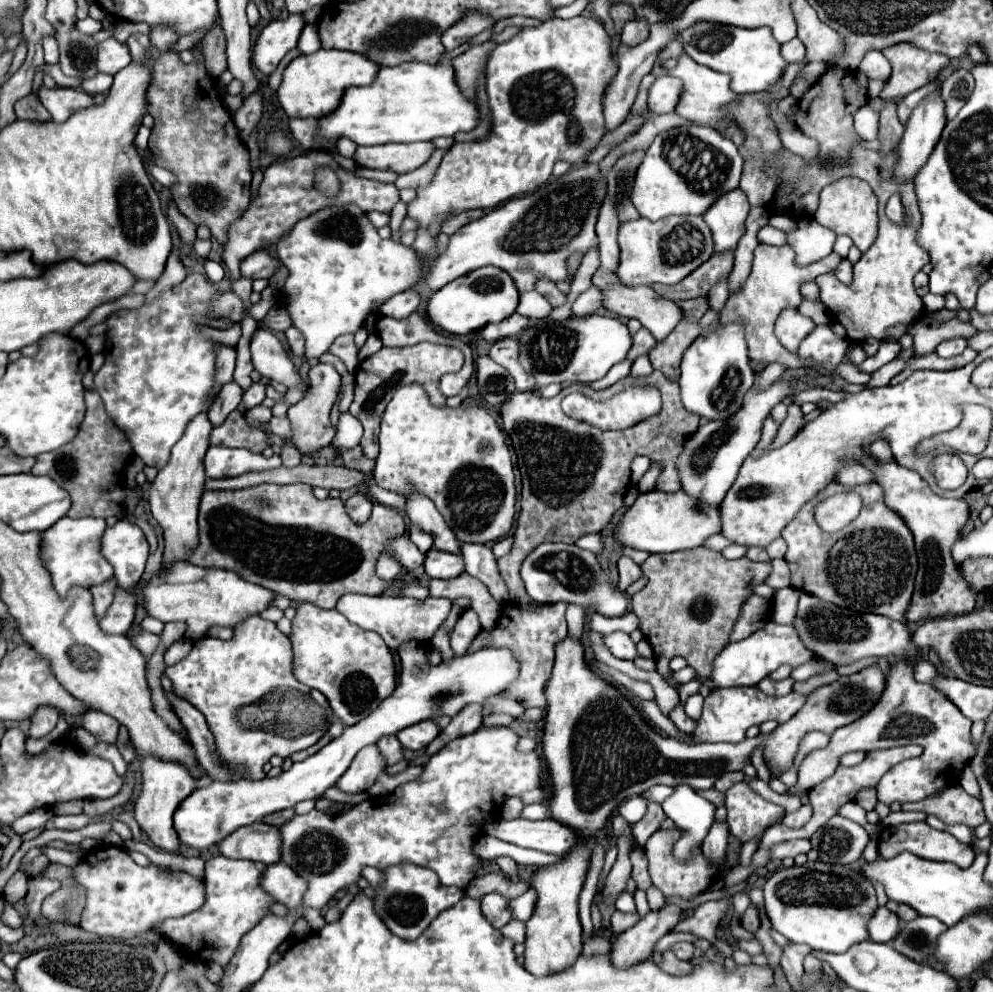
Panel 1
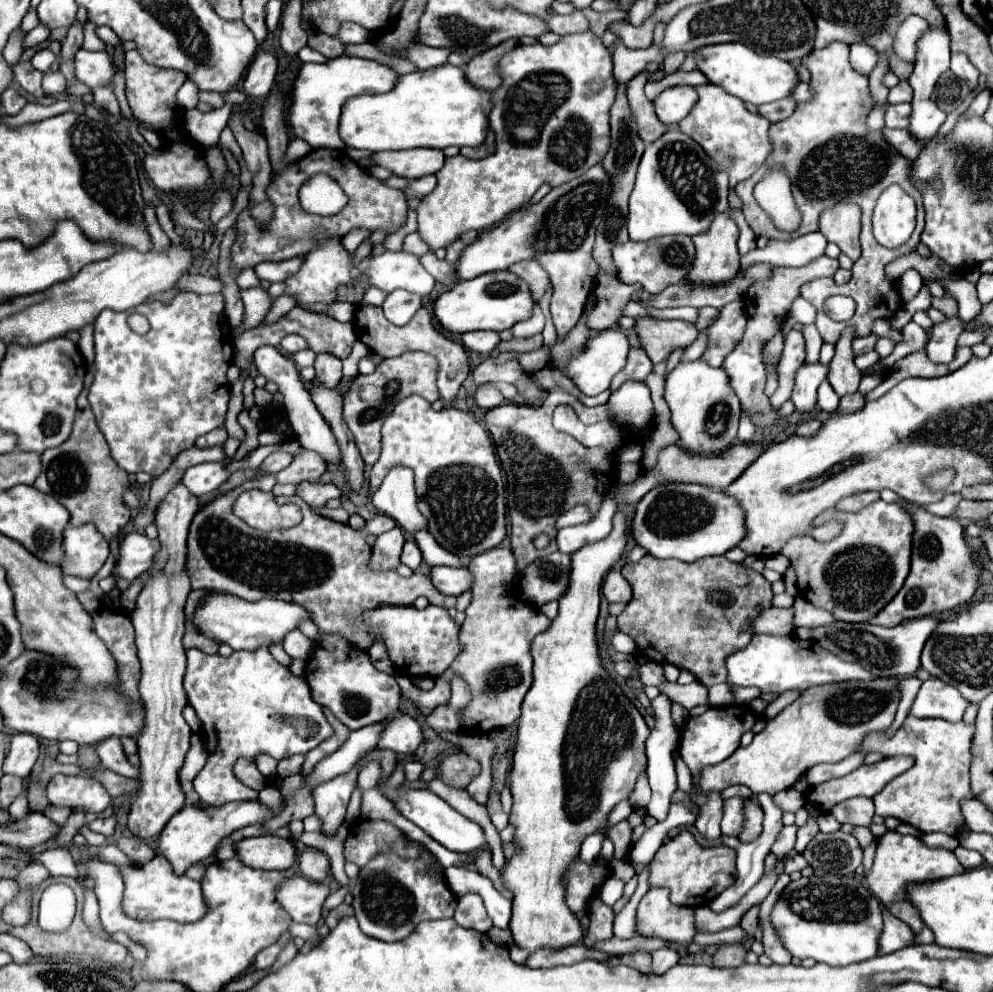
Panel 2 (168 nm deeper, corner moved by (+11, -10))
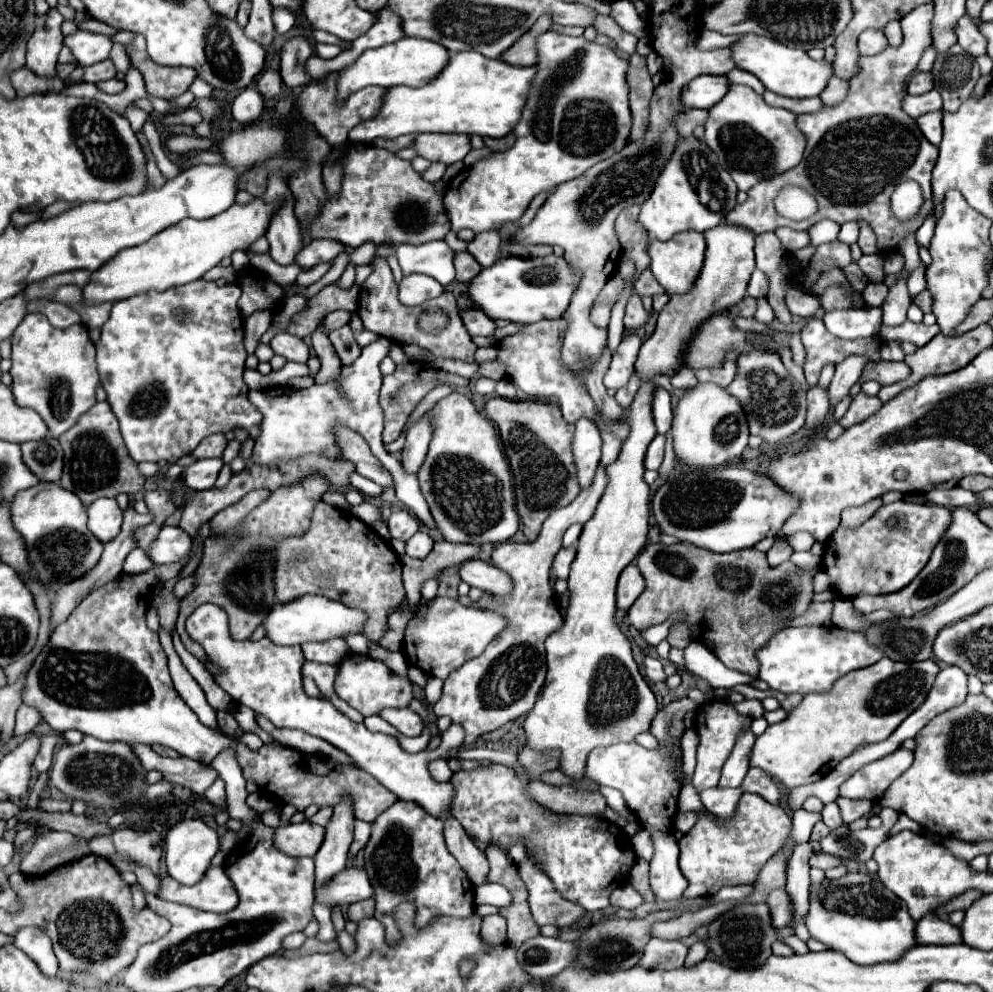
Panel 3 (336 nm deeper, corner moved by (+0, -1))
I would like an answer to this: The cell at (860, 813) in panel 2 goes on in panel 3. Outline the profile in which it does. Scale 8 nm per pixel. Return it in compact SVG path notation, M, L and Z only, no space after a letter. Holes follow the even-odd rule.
M839 797L837 805L841 809L841 815L843 815L845 823L851 823L851 821L855 821L855 819L871 813L873 807L875 807L875 803L869 801L869 799L859 799L857 801L857 799L845 799L845 797Z

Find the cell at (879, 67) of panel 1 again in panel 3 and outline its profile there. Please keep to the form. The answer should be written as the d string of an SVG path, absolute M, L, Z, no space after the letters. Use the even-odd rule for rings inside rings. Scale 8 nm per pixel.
M869 29L859 35L859 53L861 55L877 55L887 47L887 37L881 29Z

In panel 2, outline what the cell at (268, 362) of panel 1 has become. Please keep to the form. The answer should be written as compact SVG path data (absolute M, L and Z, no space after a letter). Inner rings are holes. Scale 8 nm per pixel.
M262 346L254 354L254 366L258 368L258 372L262 376L266 376L266 380L274 380L280 386L280 394L284 396L284 406L286 406L284 410L286 410L288 420L290 420L290 424L292 424L292 428L296 432L296 440L306 450L318 452L326 460L326 464L342 464L342 454L340 454L336 436L332 434L328 422L322 418L322 414L314 406L314 402L310 398L310 392L306 390L298 370L296 370L296 364L288 356L282 356L274 346Z

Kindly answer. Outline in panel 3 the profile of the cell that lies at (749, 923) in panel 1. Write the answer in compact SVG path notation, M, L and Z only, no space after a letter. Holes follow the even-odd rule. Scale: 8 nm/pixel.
M775 889L769 893L767 897L767 907L769 907L769 913L771 913L771 923L775 929L781 929L781 927L787 927L789 919L791 919L791 903L789 903L789 897L785 893L785 889Z

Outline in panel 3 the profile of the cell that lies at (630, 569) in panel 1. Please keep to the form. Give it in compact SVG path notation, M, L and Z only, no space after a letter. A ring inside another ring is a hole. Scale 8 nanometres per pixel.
M631 563L619 575L619 583L617 583L617 607L619 609L629 609L635 603L635 599L643 593L643 589L645 589L645 581L643 581L639 569Z

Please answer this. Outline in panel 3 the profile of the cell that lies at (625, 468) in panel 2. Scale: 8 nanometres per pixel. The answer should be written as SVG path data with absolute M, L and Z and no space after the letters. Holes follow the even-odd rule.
M657 435L645 455L645 469L659 469L661 461L663 461L663 449L665 449L665 437Z

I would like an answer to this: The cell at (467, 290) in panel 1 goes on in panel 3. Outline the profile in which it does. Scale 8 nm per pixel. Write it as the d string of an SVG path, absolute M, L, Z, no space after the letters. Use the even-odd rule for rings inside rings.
M549 255L543 259L521 259L501 257L493 267L481 269L479 275L469 283L467 295L473 307L481 309L493 321L507 319L515 323L537 323L541 319L557 319L569 305L575 291L577 275L569 269L563 257Z

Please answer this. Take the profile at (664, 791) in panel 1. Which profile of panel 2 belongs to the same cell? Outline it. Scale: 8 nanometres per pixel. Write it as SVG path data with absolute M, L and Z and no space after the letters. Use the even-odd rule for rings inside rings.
M642 772L636 780L636 788L630 794L630 804L634 808L646 808L646 804L650 802L650 786L648 786L648 776L646 772Z

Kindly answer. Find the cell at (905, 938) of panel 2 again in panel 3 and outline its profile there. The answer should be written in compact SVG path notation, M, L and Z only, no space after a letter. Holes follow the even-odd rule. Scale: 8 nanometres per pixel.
M929 913L921 921L917 921L915 941L917 943L949 945L949 943L959 943L961 933L959 933L959 927L953 927L947 919L941 919L941 917Z

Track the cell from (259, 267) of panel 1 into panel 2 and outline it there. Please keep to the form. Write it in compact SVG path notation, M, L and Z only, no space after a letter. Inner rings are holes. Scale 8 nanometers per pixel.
M296 256L296 258L290 258L290 260L282 260L282 262L262 262L262 264L254 266L254 270L256 270L260 280L284 282L294 272L298 272L300 266L302 266L302 258Z

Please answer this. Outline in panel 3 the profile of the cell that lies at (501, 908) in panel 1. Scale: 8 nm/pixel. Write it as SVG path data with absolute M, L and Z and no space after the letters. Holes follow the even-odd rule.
M447 819L445 823L445 841L453 857L459 861L461 869L469 875L473 885L485 885L487 883L487 873L489 873L489 863L479 851L479 847L473 843L473 839L467 835L467 831L461 827L459 821Z

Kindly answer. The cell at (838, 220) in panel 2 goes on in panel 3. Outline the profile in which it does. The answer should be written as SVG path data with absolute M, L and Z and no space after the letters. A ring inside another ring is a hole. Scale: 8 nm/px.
M859 221L859 241L857 241L857 245L861 247L863 255L877 253L877 247L875 247L875 233L873 233L873 229L871 229L865 221Z

